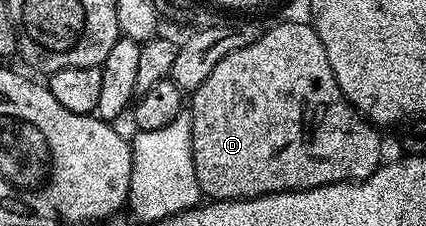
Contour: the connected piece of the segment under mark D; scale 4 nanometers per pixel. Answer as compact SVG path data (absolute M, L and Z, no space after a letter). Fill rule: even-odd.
M286 21L283 25L272 26L267 33L266 30L259 32L258 38L248 43L248 47L240 47L224 55L224 59L220 59L220 63L212 67L212 75L208 75L208 79L204 79L204 83L200 83L200 87L193 90L191 97L194 98L191 101L189 98L188 112L192 119L192 163L196 163L196 179L200 183L203 194L215 201L243 201L245 197L263 197L269 193L335 185L341 181L362 181L383 164L382 137L378 134L381 132L367 121L340 91L332 67L328 63L324 43L320 43L320 35L314 30L313 24Z

